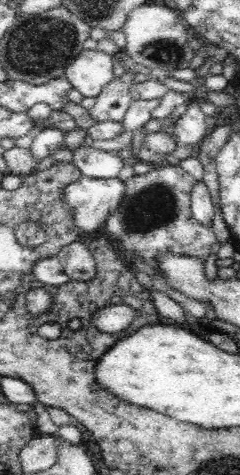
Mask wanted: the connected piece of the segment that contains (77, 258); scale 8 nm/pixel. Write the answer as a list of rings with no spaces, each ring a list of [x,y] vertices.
[[[82,242],[67,244],[60,250],[57,258],[69,280],[88,282],[96,277],[96,260],[92,252],[86,248],[86,244]]]

